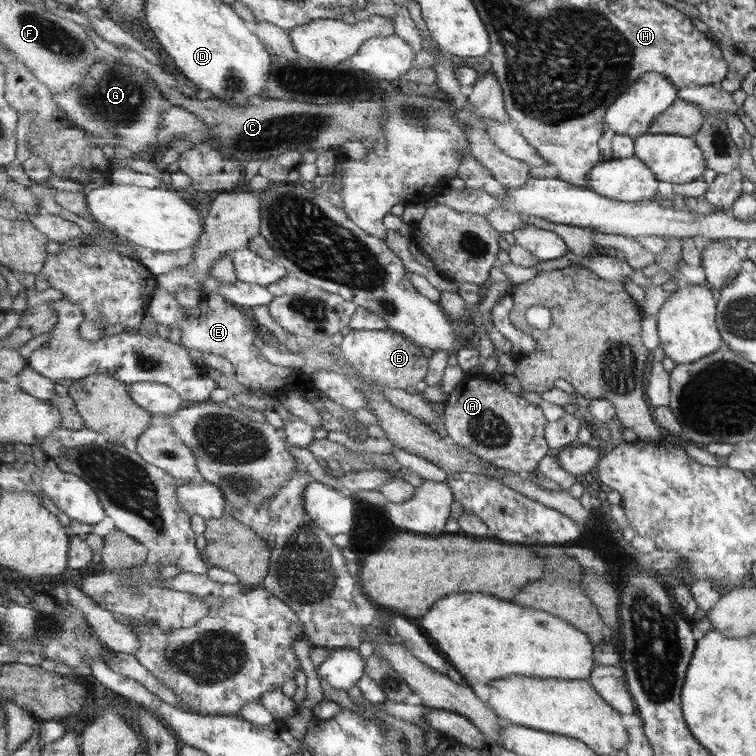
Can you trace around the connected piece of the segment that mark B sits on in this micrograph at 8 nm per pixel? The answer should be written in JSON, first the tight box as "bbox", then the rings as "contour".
{"bbox":[339,329,431,388],"contour":[[[393,329],[385,330],[347,330],[339,346],[343,356],[365,377],[377,384],[391,388],[409,388],[425,380],[429,372],[431,358],[423,354],[410,338]]]}

